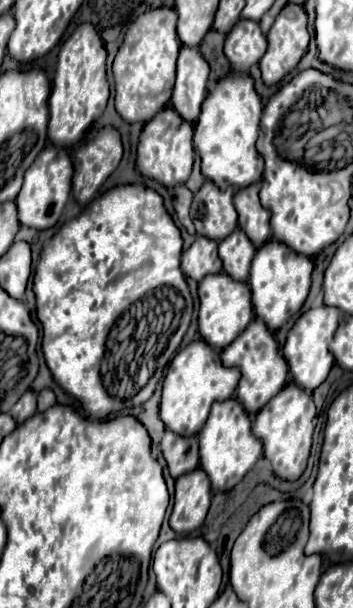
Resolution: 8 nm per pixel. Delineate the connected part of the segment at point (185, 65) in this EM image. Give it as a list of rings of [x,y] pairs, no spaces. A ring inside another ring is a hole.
[[[182,45],[178,57],[178,75],[172,95],[172,107],[188,123],[196,123],[200,105],[208,93],[210,65],[204,61],[196,47]]]

